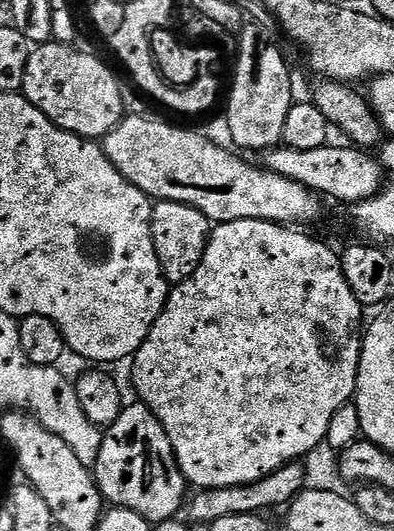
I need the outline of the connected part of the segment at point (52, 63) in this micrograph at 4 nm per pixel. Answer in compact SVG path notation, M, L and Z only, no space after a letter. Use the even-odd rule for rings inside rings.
M58 43L32 48L21 93L57 127L78 137L102 139L115 130L125 116L123 89L105 62L77 48L74 44Z

